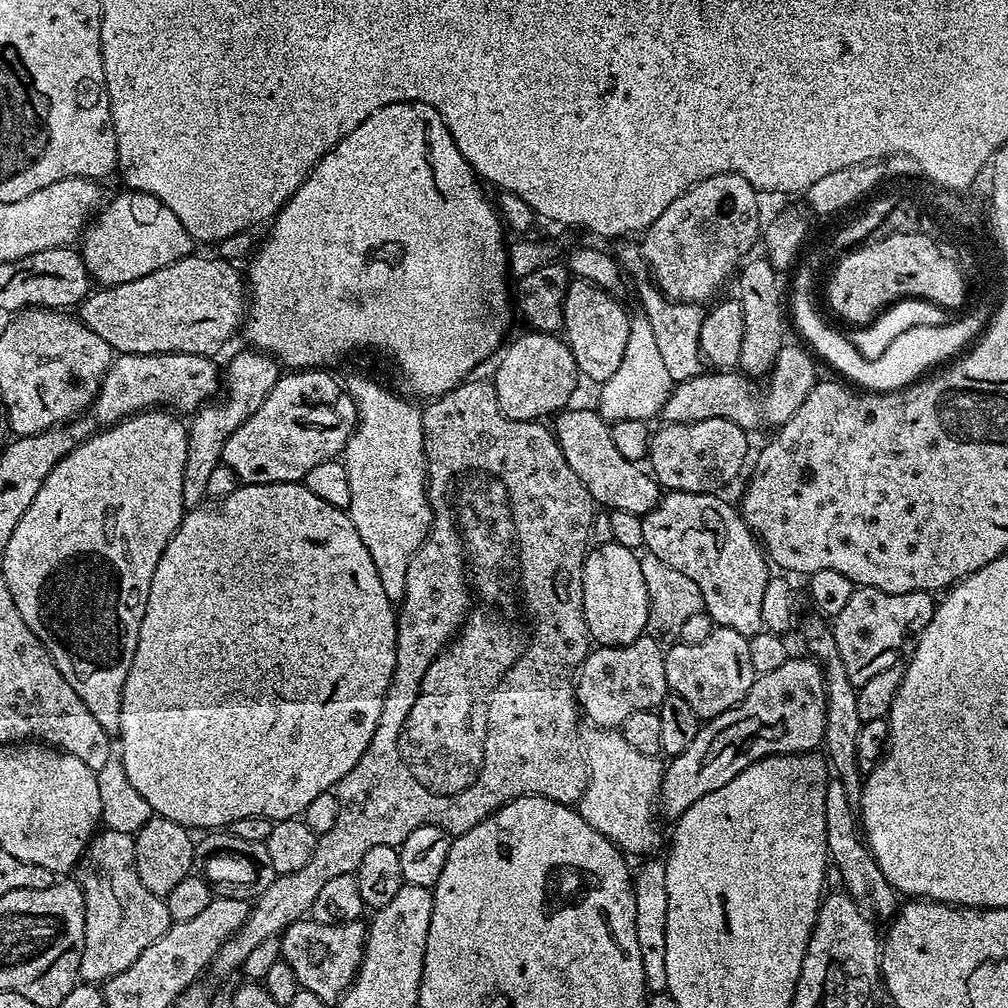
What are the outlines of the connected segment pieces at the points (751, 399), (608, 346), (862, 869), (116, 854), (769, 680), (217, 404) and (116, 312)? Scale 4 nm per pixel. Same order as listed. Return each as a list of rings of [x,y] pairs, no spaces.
[[[708,370],[675,385],[666,402],[662,416],[670,424],[706,422],[706,418],[726,418],[741,428],[751,429],[756,420],[756,392],[751,388],[749,377],[736,370]]]
[[[583,278],[573,279],[564,296],[563,339],[573,352],[579,375],[585,381],[593,380],[596,386],[618,371],[618,366],[622,366],[622,354],[626,354],[626,338],[630,338],[632,321],[629,309],[624,309],[620,303],[617,297]]]
[[[839,778],[829,779],[826,790],[826,842],[829,861],[840,871],[840,880],[844,883],[841,884],[843,891],[847,892],[869,917],[877,921],[891,921],[898,911],[898,893],[890,886],[890,882],[886,882],[878,862],[872,857],[872,852],[858,827],[857,809],[850,802]]]
[[[109,828],[97,831],[80,858],[74,876],[86,906],[81,981],[103,982],[114,974],[122,974],[122,970],[134,966],[134,958],[138,958],[146,946],[154,946],[174,923],[167,903],[150,894],[150,890],[142,886],[142,878],[138,878],[133,834],[122,834]]]
[[[789,658],[778,670],[770,670],[770,674],[757,676],[748,695],[730,710],[711,717],[701,727],[700,732],[682,750],[682,754],[671,757],[664,769],[664,777],[660,783],[659,807],[669,818],[681,816],[687,808],[694,806],[698,798],[710,794],[710,790],[718,790],[718,786],[726,786],[730,778],[742,774],[746,766],[755,760],[767,756],[787,756],[789,752],[811,752],[819,749],[824,742],[826,726],[826,690],[824,689],[824,673],[819,664],[811,658],[796,660]]]
[[[247,350],[240,352],[222,372],[222,391],[208,401],[191,417],[188,424],[188,445],[186,446],[186,470],[182,470],[182,498],[185,509],[199,508],[205,503],[204,495],[208,492],[208,483],[221,467],[222,446],[226,446],[226,438],[266,402],[266,394],[274,390],[282,375],[281,365],[267,352]]]
[[[193,254],[164,266],[145,277],[120,285],[97,287],[78,305],[78,319],[83,322],[102,342],[112,347],[113,353],[158,354],[159,352],[181,352],[215,357],[215,352],[224,348],[232,335],[241,331],[246,315],[246,280],[228,260],[215,260],[212,256]]]

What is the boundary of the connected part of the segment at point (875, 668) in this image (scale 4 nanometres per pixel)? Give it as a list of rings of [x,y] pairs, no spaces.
[[[857,587],[856,592],[850,594],[850,602],[842,609],[842,614],[834,617],[836,625],[830,628],[834,642],[838,642],[838,654],[846,666],[846,674],[850,674],[850,682],[862,686],[870,682],[874,674],[895,668],[911,656],[936,606],[937,601],[930,592],[890,594],[877,588]]]

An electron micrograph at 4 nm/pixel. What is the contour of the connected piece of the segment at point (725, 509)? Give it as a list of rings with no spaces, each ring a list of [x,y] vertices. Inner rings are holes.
[[[665,491],[654,510],[642,518],[642,538],[647,551],[662,558],[662,562],[674,566],[674,570],[682,570],[686,578],[694,578],[694,582],[698,582],[704,611],[712,619],[713,625],[738,630],[738,634],[750,637],[766,628],[762,618],[762,598],[765,597],[770,579],[770,561],[743,515],[733,505],[732,509],[722,497],[710,492]]]

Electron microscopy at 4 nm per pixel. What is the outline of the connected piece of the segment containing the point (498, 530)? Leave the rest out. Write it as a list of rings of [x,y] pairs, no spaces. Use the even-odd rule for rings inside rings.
[[[469,378],[454,390],[435,397],[429,403],[432,405],[425,407],[422,412],[424,462],[428,469],[428,505],[432,508],[432,528],[424,539],[424,544],[410,558],[410,566],[406,570],[406,590],[404,599],[399,601],[396,618],[396,669],[384,699],[378,726],[374,730],[374,738],[370,738],[370,746],[362,758],[358,758],[354,770],[350,770],[350,774],[346,774],[346,778],[342,778],[334,789],[340,809],[333,828],[318,837],[314,854],[310,854],[310,862],[306,862],[302,870],[277,876],[266,891],[255,897],[256,904],[254,900],[249,907],[244,925],[222,945],[212,959],[210,972],[216,976],[228,976],[235,968],[236,971],[243,969],[246,958],[250,958],[250,950],[262,946],[262,942],[279,937],[291,924],[305,919],[311,913],[314,898],[318,898],[322,886],[339,876],[355,873],[366,850],[374,850],[374,846],[398,846],[423,824],[438,826],[450,834],[465,832],[478,826],[478,822],[493,815],[502,806],[523,796],[541,796],[559,804],[576,806],[588,789],[588,767],[580,741],[582,720],[576,702],[576,677],[590,651],[582,594],[582,570],[584,558],[590,551],[594,501],[590,490],[582,486],[582,478],[570,470],[570,462],[566,462],[566,454],[562,454],[555,431],[549,425],[547,428],[544,425],[546,423],[539,419],[516,421],[508,418],[498,406],[493,381],[488,378],[476,379]]]

